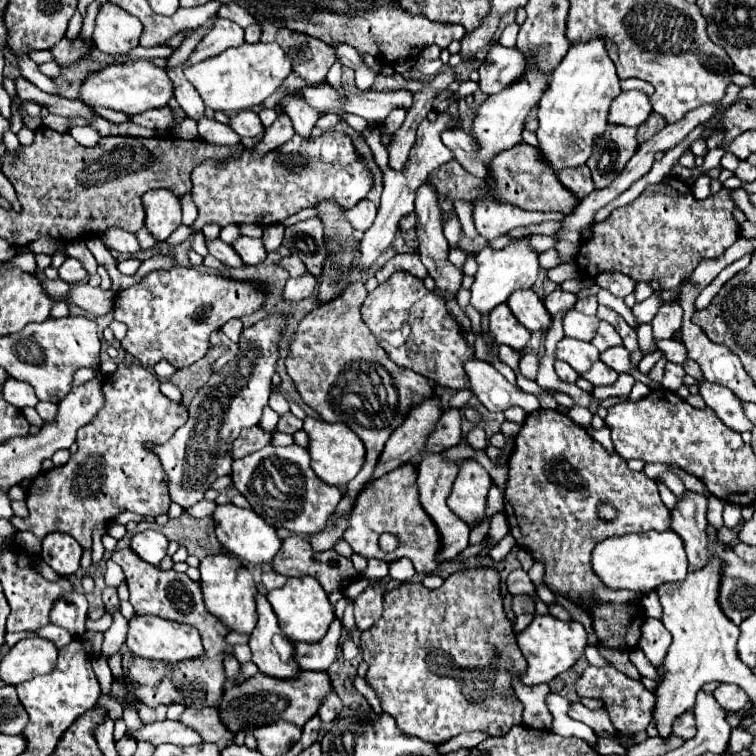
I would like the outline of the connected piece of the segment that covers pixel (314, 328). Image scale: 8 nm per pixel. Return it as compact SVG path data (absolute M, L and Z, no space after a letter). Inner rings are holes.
M355 281L345 289L341 297L337 297L337 301L331 301L329 305L321 305L319 309L307 313L299 321L297 331L289 343L289 355L285 357L287 373L303 403L329 423L345 423L365 443L365 465L359 475L345 485L345 495L337 505L337 513L347 513L353 507L353 499L357 497L361 485L371 477L373 465L377 465L377 457L381 455L387 439L405 421L411 407L411 397L413 407L417 407L433 395L433 389L425 377L415 371L397 367L387 357L385 349L361 319L359 309L365 297L365 283ZM349 393L359 395L361 405L349 407L347 411L345 399Z

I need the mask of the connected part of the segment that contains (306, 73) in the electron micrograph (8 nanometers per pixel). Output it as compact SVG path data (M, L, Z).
M261 23L261 41L277 41L293 61L293 71L309 85L325 83L323 79L337 59L331 45L291 29L275 29L269 23Z

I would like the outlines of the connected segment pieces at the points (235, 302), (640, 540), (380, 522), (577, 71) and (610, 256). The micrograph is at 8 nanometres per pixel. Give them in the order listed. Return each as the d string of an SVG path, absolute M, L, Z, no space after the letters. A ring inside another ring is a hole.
M193 267L157 269L143 277L141 283L123 289L115 297L115 319L127 325L123 349L153 367L161 359L183 369L209 351L209 335L221 329L233 317L245 317L259 311L265 303L265 287L255 281L235 281L219 275L207 275Z
M647 531L647 533L629 533L609 537L593 549L591 569L601 579L607 589L629 589L637 593L645 593L655 589L661 583L683 581L687 577L687 555L683 541L677 533L669 531Z
M403 465L379 481L371 483L355 501L355 509L349 519L349 529L345 531L345 541L353 547L353 551L365 559L383 559L387 563L397 561L401 557L407 557L417 573L433 573L439 553L439 533L433 521L429 521L429 515L421 509L419 493L417 493L417 469L413 465ZM381 533L395 533L401 541L401 547L393 553L383 553L377 545L377 539Z
M593 39L581 45L571 45L565 59L553 71L549 89L539 101L539 129L535 135L541 161L553 171L583 165L591 157L595 139L605 133L609 105L617 93L621 93L619 77L613 61L605 53L605 43Z
M665 177L657 185L649 185L631 205L615 209L607 221L593 225L593 237L581 245L581 255L577 257L577 265L583 259L583 269L587 275L597 277L605 271L619 271L635 281L659 281L663 289L677 289L685 275L693 273L693 267L699 265L701 259L713 259L725 253L737 241L737 221L733 219L735 203L731 201L731 189L723 189L719 195L711 195L705 201L697 201L681 179Z

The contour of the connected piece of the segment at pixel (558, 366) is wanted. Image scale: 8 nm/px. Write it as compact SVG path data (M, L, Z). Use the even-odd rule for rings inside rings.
M559 359L555 361L555 373L559 375L559 379L563 379L567 383L575 383L575 379L579 377L573 367L569 367L565 361L559 361Z

